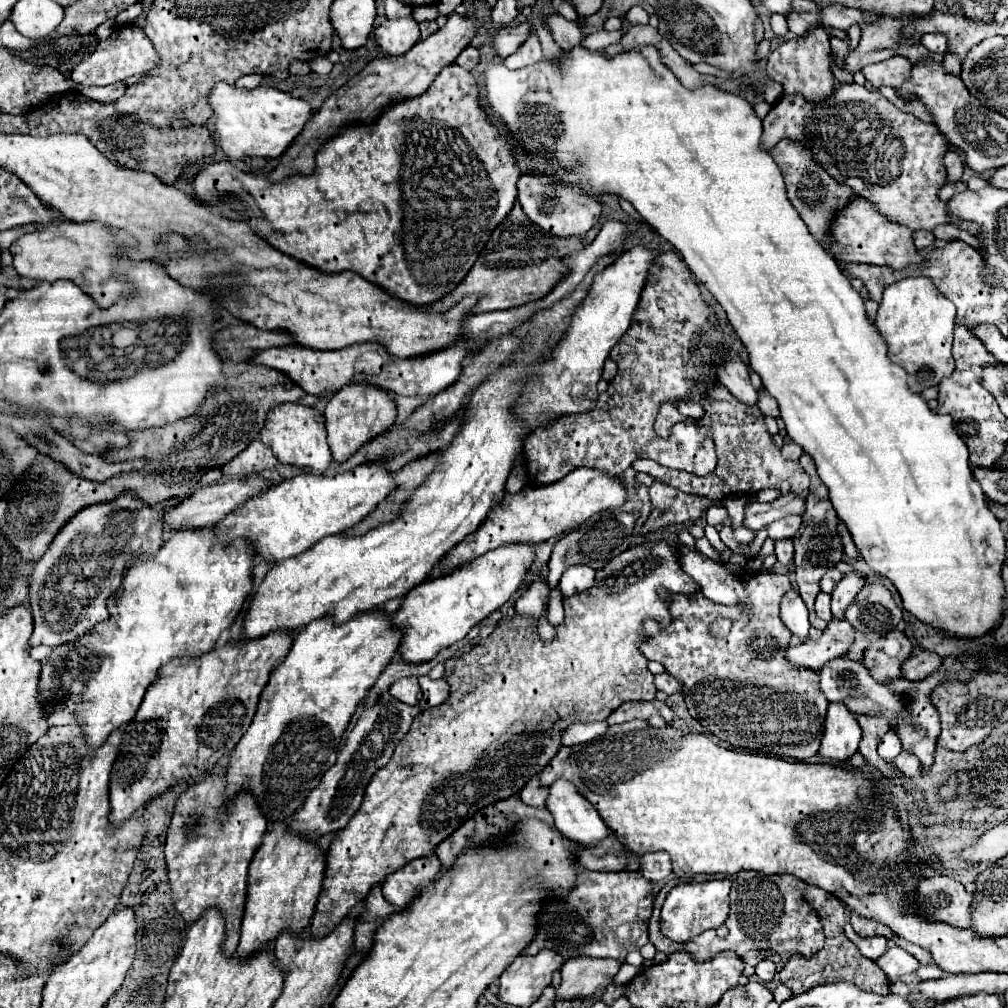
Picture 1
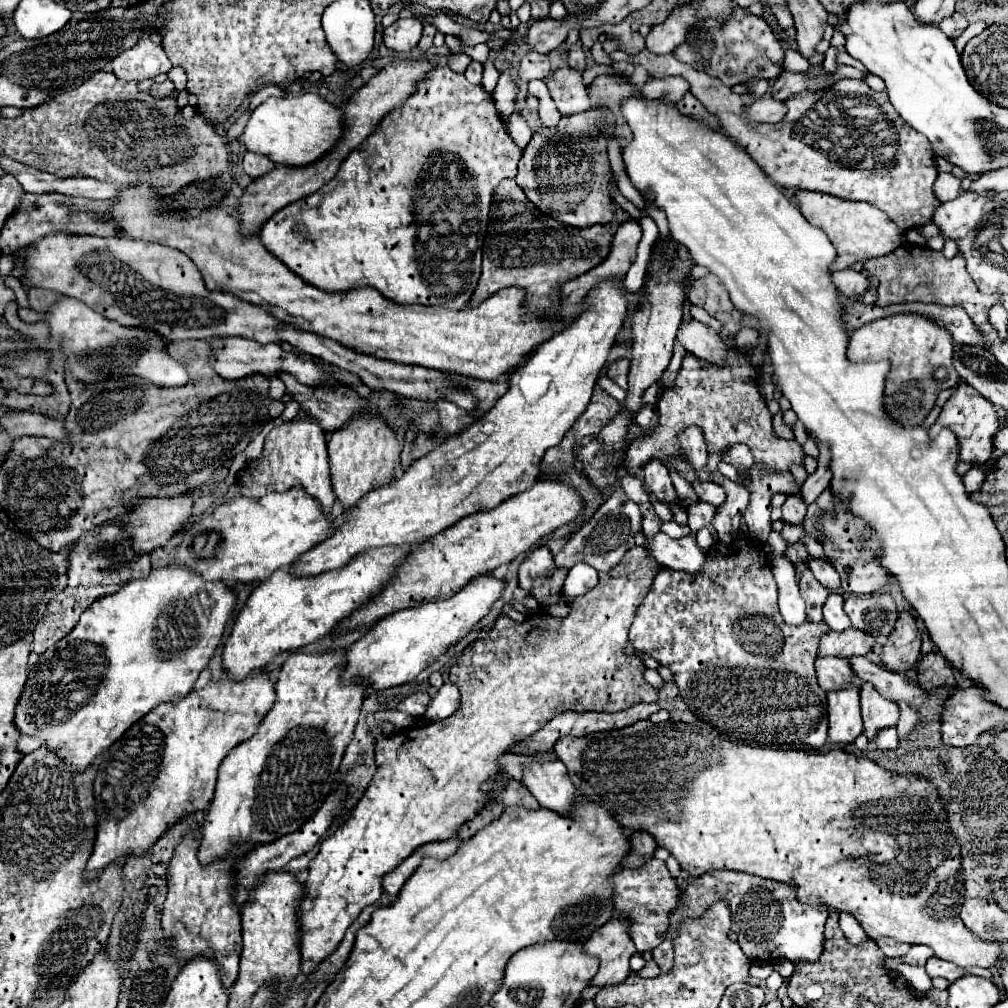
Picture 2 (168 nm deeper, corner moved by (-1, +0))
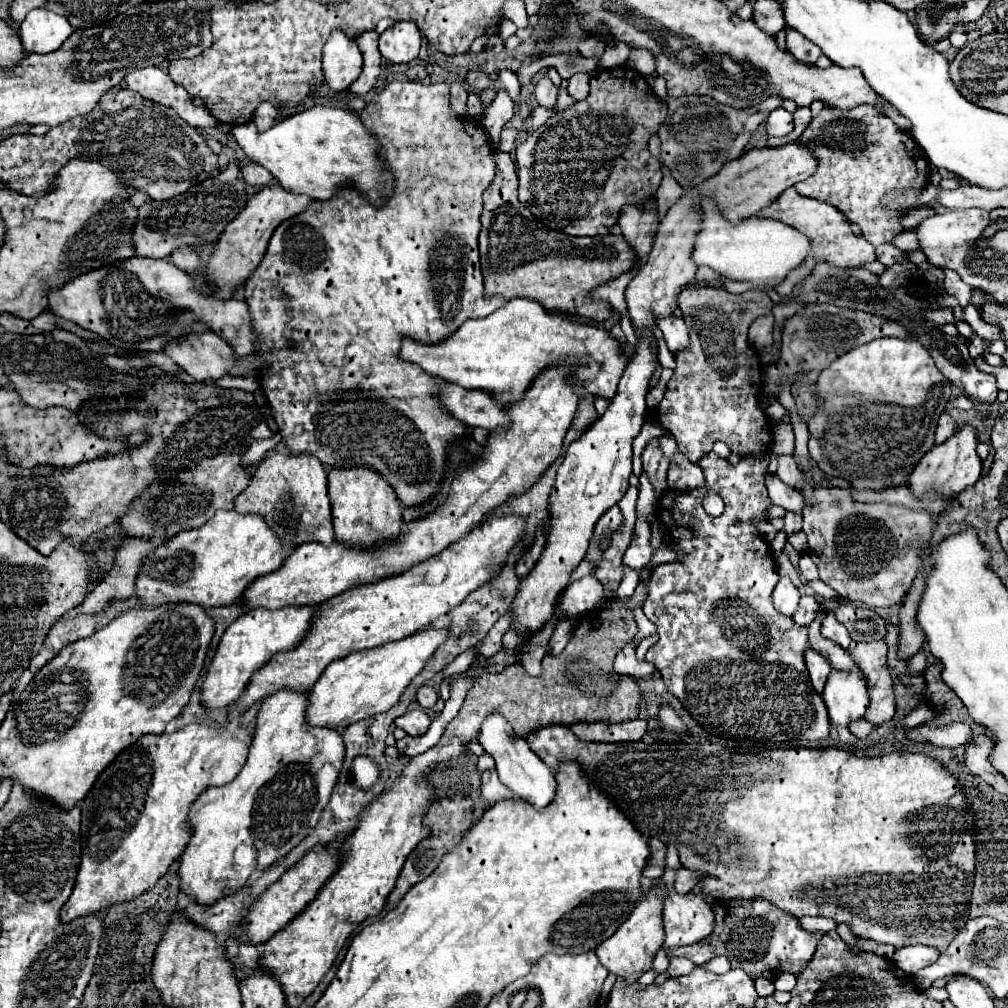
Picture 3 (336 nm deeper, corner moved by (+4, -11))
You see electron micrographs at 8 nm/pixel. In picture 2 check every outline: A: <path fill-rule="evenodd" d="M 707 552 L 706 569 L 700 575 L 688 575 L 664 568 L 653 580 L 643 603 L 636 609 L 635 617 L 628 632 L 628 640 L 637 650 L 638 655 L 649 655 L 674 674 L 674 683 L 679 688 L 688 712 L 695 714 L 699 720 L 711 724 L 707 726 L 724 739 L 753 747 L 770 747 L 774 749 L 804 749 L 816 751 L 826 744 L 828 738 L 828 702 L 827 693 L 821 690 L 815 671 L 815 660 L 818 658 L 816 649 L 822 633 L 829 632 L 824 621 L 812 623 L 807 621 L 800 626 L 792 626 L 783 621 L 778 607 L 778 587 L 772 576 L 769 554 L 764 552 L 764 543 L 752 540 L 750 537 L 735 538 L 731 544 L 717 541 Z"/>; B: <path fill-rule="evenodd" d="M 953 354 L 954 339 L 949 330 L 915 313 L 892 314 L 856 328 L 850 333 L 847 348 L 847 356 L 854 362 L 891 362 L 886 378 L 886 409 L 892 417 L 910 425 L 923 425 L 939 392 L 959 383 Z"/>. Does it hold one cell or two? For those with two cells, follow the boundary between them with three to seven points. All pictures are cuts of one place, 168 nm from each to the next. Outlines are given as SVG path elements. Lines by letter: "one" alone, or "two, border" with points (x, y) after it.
A: one
B: one

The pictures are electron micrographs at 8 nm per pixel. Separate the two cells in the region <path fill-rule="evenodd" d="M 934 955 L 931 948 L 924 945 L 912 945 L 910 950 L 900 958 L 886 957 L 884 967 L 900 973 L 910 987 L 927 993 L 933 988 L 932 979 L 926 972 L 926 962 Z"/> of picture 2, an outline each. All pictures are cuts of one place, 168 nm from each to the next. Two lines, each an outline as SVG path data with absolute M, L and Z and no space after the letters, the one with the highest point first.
M912 945L910 950L904 956L901 956L900 959L910 966L926 967L927 960L931 959L933 955L933 951L927 946Z
M886 957L883 965L886 970L889 969L900 973L907 980L910 987L924 994L933 988L932 979L928 976L929 974L927 974L924 966L910 966L900 958L895 957Z

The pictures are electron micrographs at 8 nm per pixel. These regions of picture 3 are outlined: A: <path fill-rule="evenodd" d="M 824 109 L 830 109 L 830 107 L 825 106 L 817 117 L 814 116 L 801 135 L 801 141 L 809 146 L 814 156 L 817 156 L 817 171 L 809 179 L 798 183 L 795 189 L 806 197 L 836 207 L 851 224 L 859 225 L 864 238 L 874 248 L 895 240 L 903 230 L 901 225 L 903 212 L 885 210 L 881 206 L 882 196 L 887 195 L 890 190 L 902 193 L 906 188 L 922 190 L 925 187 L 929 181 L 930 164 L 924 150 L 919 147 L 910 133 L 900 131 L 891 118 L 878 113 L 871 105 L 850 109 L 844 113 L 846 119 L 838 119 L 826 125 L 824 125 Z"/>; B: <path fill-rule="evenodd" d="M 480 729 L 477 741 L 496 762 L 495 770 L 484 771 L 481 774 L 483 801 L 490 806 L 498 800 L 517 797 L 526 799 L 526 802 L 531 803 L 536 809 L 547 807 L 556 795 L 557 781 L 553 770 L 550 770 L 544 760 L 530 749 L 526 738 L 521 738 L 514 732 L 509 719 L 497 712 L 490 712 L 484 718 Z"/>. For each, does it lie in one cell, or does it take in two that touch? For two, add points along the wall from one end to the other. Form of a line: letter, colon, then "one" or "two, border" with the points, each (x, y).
A: one
B: two, border (495, 769), (499, 780), (515, 796)

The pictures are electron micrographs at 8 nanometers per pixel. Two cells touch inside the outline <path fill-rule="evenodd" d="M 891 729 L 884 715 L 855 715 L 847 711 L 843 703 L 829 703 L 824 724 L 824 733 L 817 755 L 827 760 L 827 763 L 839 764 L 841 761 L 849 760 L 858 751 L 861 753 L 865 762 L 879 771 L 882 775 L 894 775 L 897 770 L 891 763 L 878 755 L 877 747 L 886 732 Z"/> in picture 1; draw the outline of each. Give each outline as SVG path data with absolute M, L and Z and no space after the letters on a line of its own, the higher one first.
M829 703L824 733L817 755L827 763L839 764L859 751L862 738L857 715L847 711L843 703Z
M859 715L857 720L861 726L862 738L859 744L859 752L865 758L865 762L879 771L882 775L894 775L897 770L891 763L878 755L877 747L886 732L891 727L884 715Z

